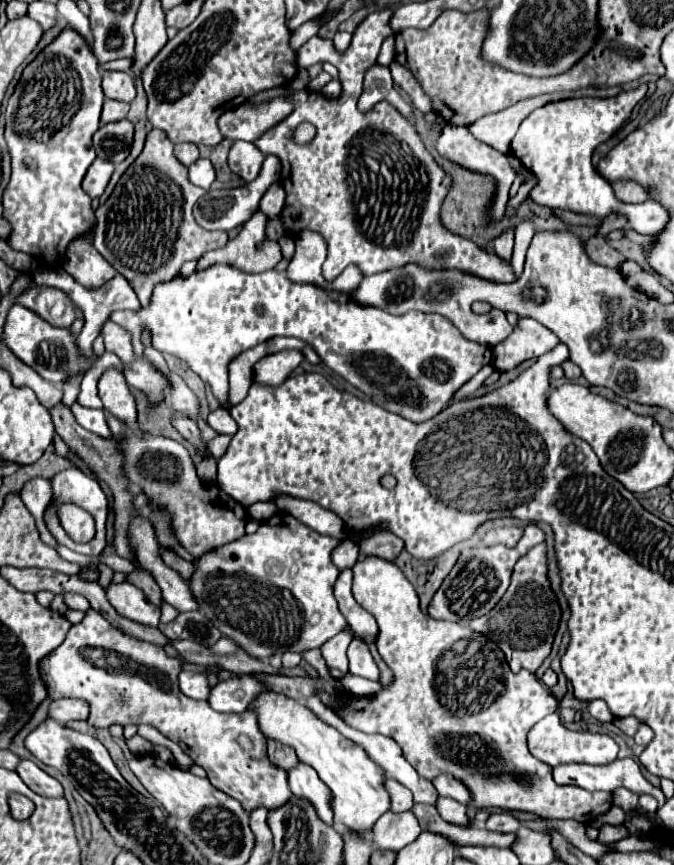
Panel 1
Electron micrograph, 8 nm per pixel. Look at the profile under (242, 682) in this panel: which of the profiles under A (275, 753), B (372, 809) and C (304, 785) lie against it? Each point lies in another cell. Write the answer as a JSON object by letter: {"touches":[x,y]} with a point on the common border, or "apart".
{"A":"apart","B":{"touches":[257,697]},"C":"apart"}

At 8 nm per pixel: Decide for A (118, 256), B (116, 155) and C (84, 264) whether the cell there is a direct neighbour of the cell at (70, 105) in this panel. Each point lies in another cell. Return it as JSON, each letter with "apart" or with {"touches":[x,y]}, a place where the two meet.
{"A":{"touches":[95,223]},"B":{"touches":[93,143]},"C":{"touches":[69,245]}}

